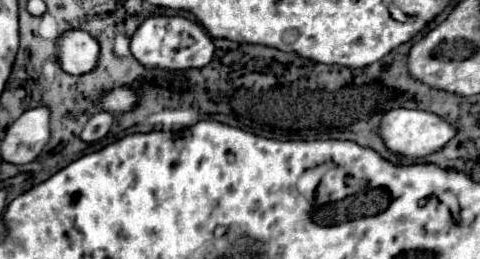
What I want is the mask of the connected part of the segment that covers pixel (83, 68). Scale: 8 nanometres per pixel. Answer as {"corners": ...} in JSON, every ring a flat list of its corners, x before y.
{"corners":[[68,31,58,39,58,53,60,53,60,67,72,75,82,75,94,69,98,59,98,43,86,31]]}

